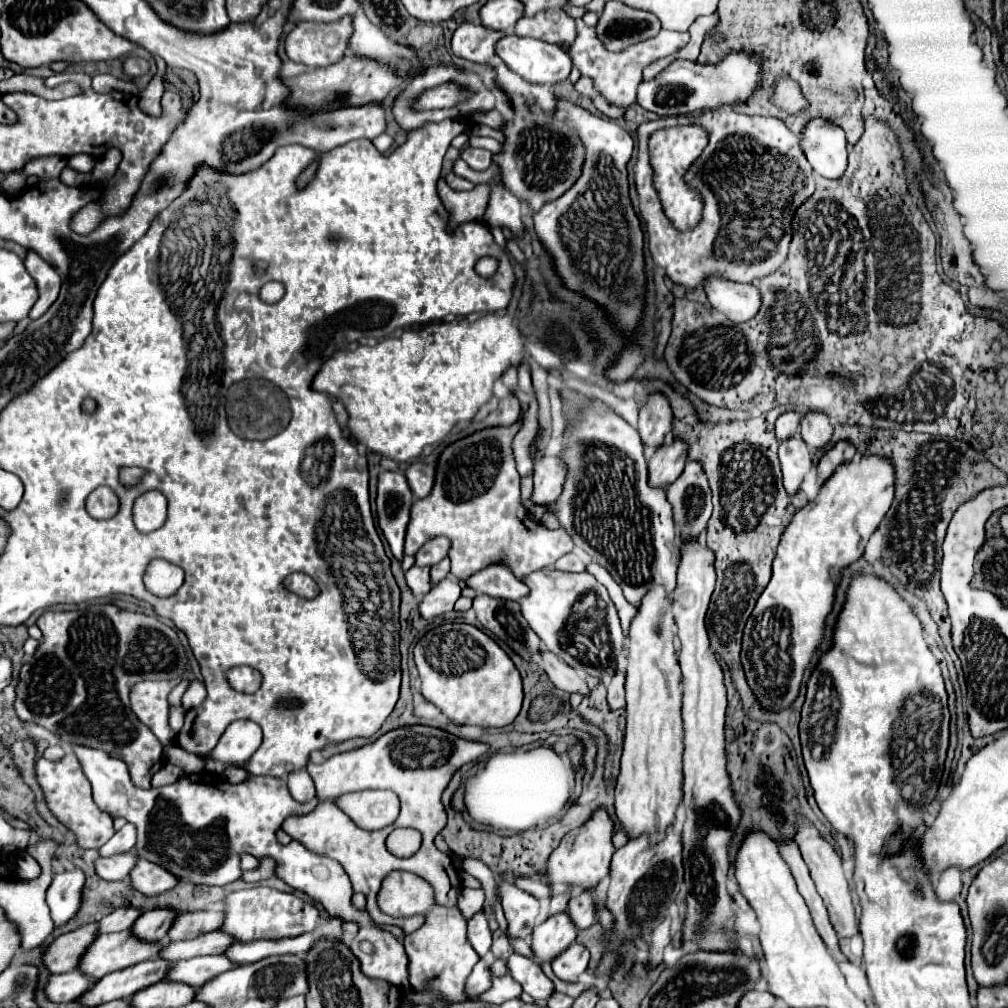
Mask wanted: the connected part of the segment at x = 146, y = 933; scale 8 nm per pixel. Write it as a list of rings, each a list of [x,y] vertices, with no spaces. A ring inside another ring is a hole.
[[[159,907],[143,913],[135,925],[131,927],[133,935],[145,941],[161,941],[167,937],[167,931],[171,929],[171,921],[175,919],[177,911],[169,907]]]

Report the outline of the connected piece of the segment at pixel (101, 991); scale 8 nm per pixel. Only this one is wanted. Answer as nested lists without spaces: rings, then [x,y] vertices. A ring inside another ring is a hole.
[[[151,959],[115,973],[109,973],[103,979],[99,979],[89,993],[77,999],[77,1003],[95,1007],[99,1003],[107,1003],[113,999],[129,999],[131,995],[135,995],[135,991],[141,991],[151,983],[163,981],[163,971],[167,971],[167,967],[171,965],[173,963],[167,963],[165,959]]]

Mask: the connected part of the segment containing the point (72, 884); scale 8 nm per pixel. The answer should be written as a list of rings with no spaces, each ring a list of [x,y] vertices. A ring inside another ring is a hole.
[[[81,869],[65,871],[53,877],[53,883],[47,891],[47,905],[51,909],[51,919],[55,927],[71,921],[83,905],[83,887],[85,875]]]

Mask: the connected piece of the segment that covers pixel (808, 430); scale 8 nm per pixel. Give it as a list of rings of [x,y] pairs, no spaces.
[[[807,413],[801,419],[801,437],[811,449],[827,445],[833,437],[833,425],[825,413]]]

